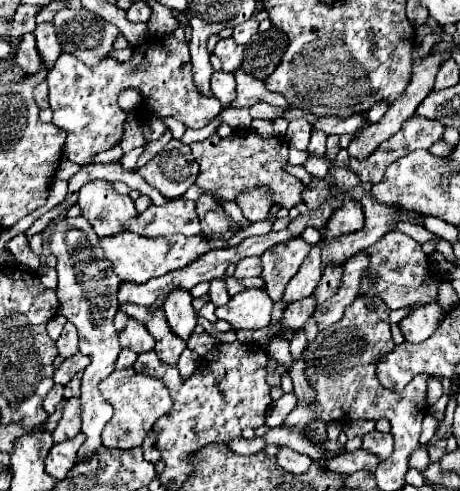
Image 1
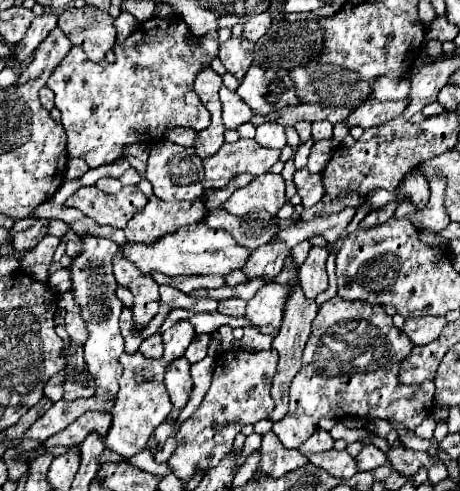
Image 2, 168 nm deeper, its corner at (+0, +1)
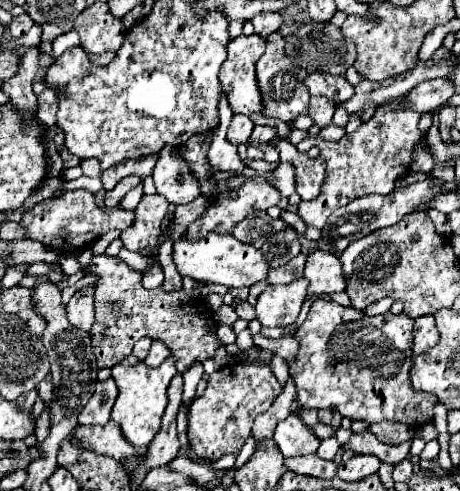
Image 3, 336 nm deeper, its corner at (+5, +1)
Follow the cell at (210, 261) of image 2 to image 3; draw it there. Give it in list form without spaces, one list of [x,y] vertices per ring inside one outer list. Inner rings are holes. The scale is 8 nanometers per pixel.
[[[211,233],[201,239],[189,239],[187,235],[183,235],[177,241],[173,241],[173,261],[181,277],[191,277],[199,283],[221,283],[227,287],[255,285],[257,281],[267,277],[269,269],[259,249],[241,243],[231,233]]]

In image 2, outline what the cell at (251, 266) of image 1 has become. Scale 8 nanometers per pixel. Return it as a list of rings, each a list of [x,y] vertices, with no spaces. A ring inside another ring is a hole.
[[[282,241],[262,245],[256,251],[252,251],[252,259],[248,259],[248,267],[244,267],[244,273],[250,279],[260,277],[266,283],[274,281],[274,277],[282,271],[288,255],[290,255],[290,247]]]

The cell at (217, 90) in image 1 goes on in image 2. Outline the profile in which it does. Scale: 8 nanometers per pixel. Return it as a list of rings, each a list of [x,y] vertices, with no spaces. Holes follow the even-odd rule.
[[[220,89],[220,101],[224,111],[224,125],[226,129],[238,129],[242,123],[248,123],[252,117],[252,109],[230,89]]]

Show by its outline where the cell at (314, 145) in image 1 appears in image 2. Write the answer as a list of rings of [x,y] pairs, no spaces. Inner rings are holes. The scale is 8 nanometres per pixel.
[[[328,121],[312,123],[312,137],[314,137],[314,141],[330,139],[332,137],[332,123],[328,123]]]

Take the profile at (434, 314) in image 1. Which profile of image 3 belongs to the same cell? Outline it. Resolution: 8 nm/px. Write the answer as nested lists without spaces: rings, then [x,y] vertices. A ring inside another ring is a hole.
[[[423,315],[415,319],[413,327],[413,353],[425,353],[439,341],[439,333],[435,327],[433,315]]]

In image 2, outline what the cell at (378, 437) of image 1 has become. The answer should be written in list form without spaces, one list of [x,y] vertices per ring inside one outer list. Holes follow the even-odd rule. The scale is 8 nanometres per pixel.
[[[364,445],[364,449],[356,455],[356,465],[360,471],[374,471],[376,467],[384,465],[388,459],[384,451],[376,449],[374,445]]]

